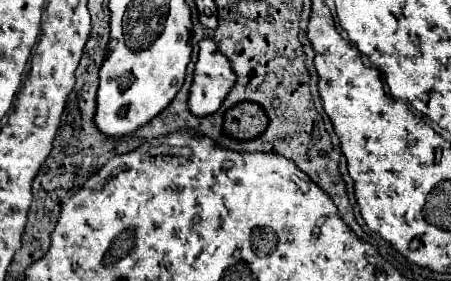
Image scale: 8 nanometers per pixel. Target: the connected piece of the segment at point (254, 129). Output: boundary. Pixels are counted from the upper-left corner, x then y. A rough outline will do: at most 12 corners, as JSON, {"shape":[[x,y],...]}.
{"shape":[[256,103],[224,113],[224,135],[248,141],[264,133],[268,117]]}

